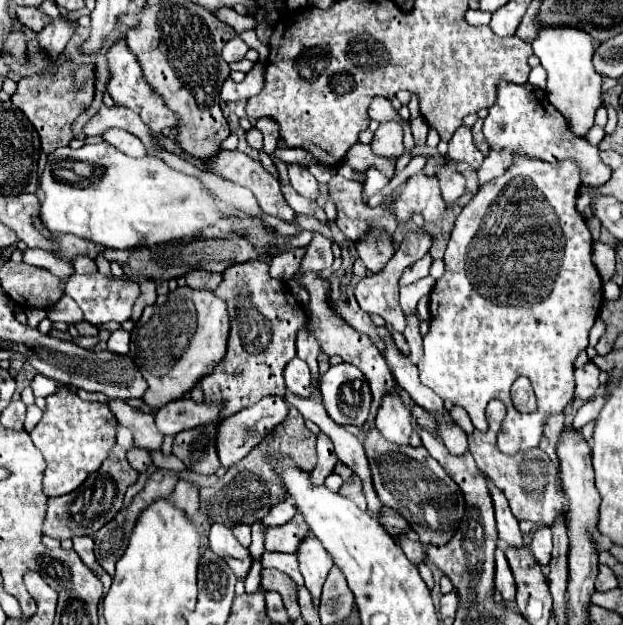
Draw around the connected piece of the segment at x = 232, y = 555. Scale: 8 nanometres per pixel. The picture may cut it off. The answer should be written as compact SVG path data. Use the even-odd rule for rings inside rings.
M215 523L211 527L209 533L209 545L211 549L225 559L225 563L233 569L233 573L237 575L237 579L245 579L251 565L253 565L253 557L249 553L247 547L243 547L231 533L231 529L227 525Z

